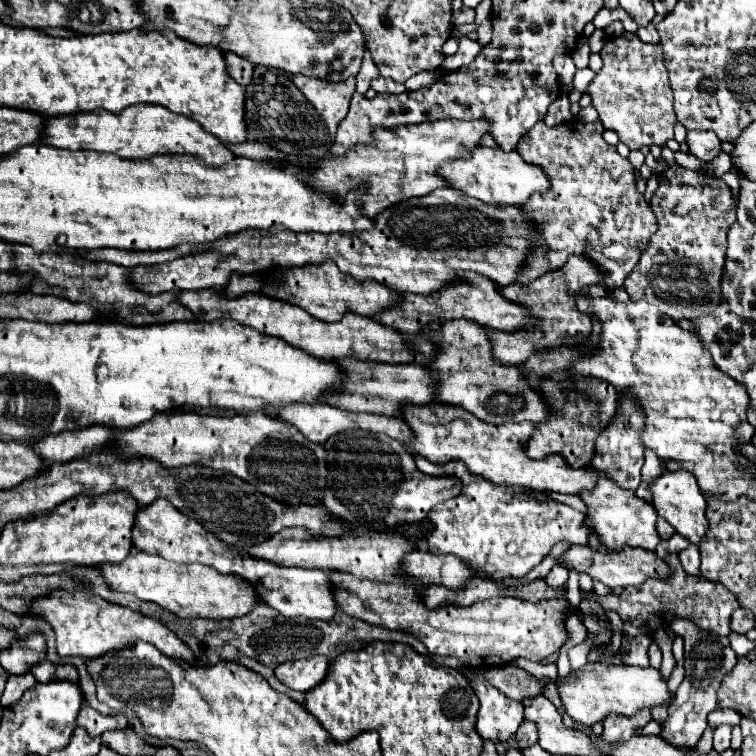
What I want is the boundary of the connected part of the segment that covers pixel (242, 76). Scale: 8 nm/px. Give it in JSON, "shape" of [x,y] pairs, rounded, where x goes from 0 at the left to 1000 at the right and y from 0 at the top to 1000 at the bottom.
{"shape":[[[298,69],[295,71],[298,77],[298,85],[300,85],[300,95],[303,101],[316,108],[319,114],[327,114],[332,101],[335,101],[335,85],[319,74],[313,74],[311,69]]]}

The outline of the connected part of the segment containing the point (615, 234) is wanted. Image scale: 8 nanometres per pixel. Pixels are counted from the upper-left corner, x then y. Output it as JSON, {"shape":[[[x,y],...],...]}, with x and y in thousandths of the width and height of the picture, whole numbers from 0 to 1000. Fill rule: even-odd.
{"shape":[[[753,159],[731,169],[721,161],[708,164],[687,185],[684,201],[692,212],[721,222],[731,241],[726,254],[708,257],[692,272],[724,320],[697,341],[694,354],[721,347],[726,331],[731,331],[731,354],[742,354],[758,336],[771,336],[803,360],[800,381],[819,381],[858,325],[858,315],[869,307],[869,288],[853,259],[843,251],[835,214],[798,185],[795,161],[774,164],[766,159]]]}

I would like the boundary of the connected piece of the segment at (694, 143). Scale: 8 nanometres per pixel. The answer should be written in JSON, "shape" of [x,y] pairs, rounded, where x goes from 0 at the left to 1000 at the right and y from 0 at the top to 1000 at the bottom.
{"shape":[[[909,175],[909,193],[925,212],[940,214],[954,201],[954,188],[943,175]]]}

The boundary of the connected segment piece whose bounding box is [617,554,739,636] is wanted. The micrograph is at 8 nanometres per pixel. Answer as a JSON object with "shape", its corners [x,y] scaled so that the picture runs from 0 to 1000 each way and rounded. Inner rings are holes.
{"shape":[[[896,733],[885,735],[885,749],[890,751],[890,762],[882,770],[856,770],[848,778],[827,778],[824,786],[816,791],[821,820],[835,823],[837,828],[856,828],[861,815],[872,812],[888,812],[893,817],[909,817],[922,825],[922,831],[933,836],[946,836],[964,841],[967,839],[967,812],[978,804],[975,791],[954,772],[943,772],[938,767],[930,767],[927,762],[914,762],[903,754]],[[901,772],[901,775],[898,775]]]}

